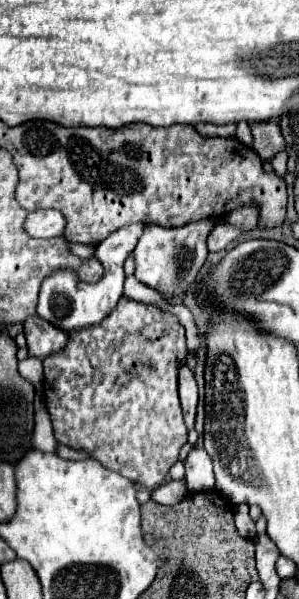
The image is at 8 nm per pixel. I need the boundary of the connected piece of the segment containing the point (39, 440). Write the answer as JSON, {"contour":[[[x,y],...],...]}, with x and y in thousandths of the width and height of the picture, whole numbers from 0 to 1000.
{"contour":[[[144,669],[117,673],[117,720],[110,720],[110,746],[137,753],[184,753],[191,736],[177,730],[171,699]]]}

